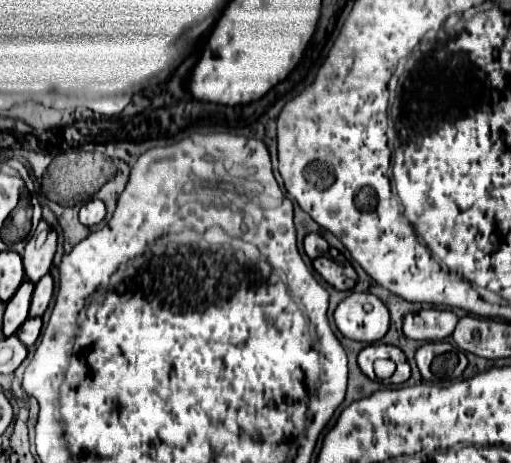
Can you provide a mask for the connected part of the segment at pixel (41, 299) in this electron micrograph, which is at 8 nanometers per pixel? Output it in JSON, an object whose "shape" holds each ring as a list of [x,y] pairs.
{"shape":[[[47,273],[45,277],[41,277],[41,281],[35,285],[33,291],[33,299],[31,299],[31,307],[29,307],[29,317],[41,317],[51,301],[53,295],[53,279]]]}

